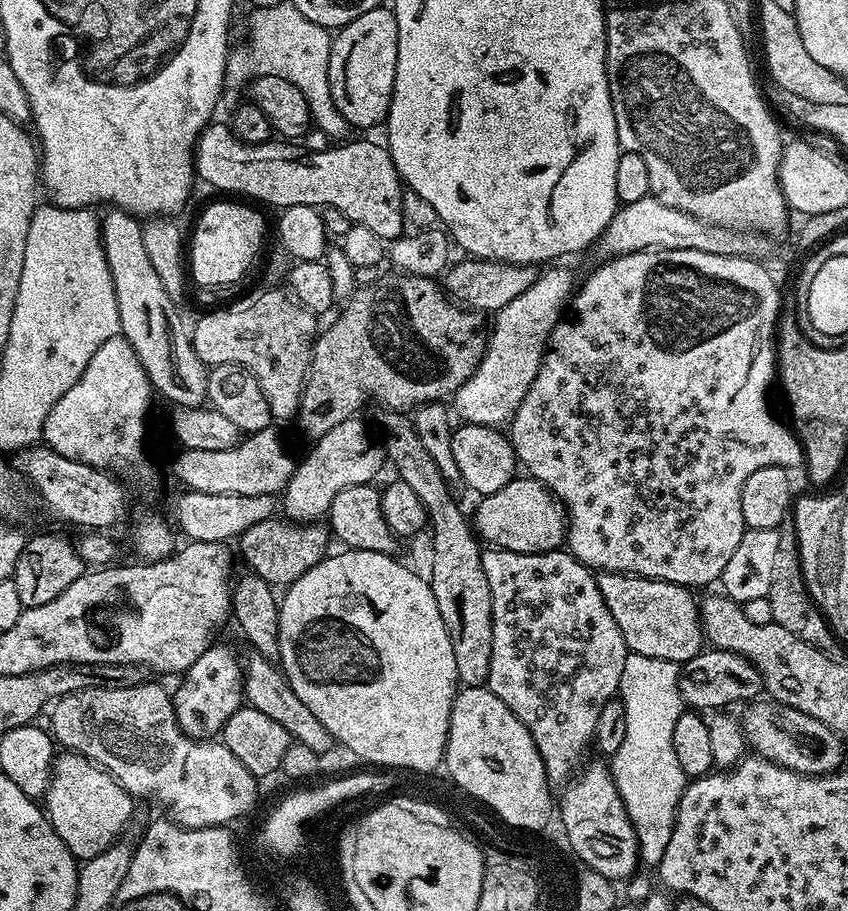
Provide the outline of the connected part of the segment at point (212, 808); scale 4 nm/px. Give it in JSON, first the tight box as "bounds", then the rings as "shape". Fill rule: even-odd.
{"bounds":[50,682,257,828],"shape":[[[141,682],[125,688],[85,686],[51,705],[50,735],[61,749],[71,750],[104,768],[137,801],[157,800],[183,828],[214,828],[244,816],[256,804],[257,777],[222,742],[194,740],[178,726],[172,696],[160,684]]]}

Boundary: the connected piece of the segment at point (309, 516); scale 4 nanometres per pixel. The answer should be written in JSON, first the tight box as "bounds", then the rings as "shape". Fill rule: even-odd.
{"bounds":[282,419,385,522],"shape":[[[359,419],[343,420],[338,426],[326,430],[326,434],[311,445],[308,457],[297,463],[296,472],[282,493],[282,512],[284,508],[283,515],[289,521],[316,522],[327,517],[328,508],[339,492],[350,486],[371,485],[380,467],[385,466],[384,448],[372,441],[367,426]]]}

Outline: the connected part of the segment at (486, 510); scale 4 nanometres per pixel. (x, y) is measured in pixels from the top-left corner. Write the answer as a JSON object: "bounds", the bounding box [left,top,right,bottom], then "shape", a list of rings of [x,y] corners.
{"bounds":[474,478,566,552],"shape":[[[514,478],[502,490],[489,496],[479,497],[480,505],[474,516],[474,531],[485,545],[505,548],[511,552],[555,552],[566,540],[566,509],[555,494],[539,480]]]}

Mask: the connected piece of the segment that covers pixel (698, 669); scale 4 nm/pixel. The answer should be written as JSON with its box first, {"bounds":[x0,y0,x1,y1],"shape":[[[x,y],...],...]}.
{"bounds":[678,647,764,710],"shape":[[[709,647],[680,664],[678,686],[680,696],[689,709],[724,710],[732,706],[728,704],[736,704],[739,700],[755,701],[761,695],[764,680],[760,671],[746,657],[738,655],[737,652],[723,652],[721,648]]]}

